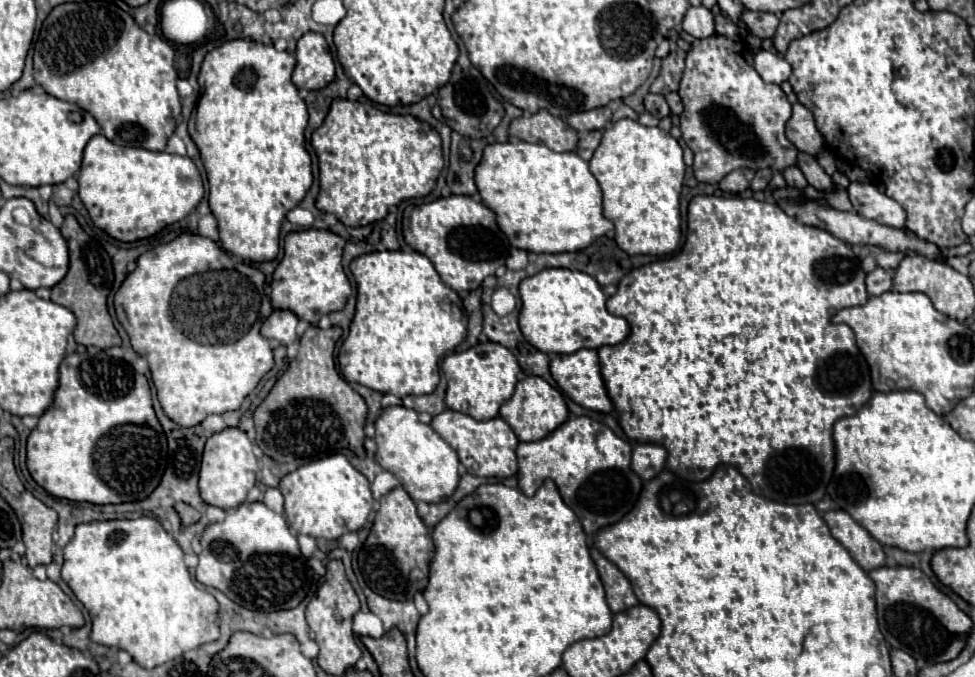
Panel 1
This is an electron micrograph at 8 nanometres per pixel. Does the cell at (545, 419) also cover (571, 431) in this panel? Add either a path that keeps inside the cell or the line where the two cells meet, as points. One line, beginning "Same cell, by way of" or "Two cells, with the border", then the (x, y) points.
Two cells, with the border (521, 441), (535, 442), (536, 440), (546, 438), (559, 425), (566, 423), (570, 415)

